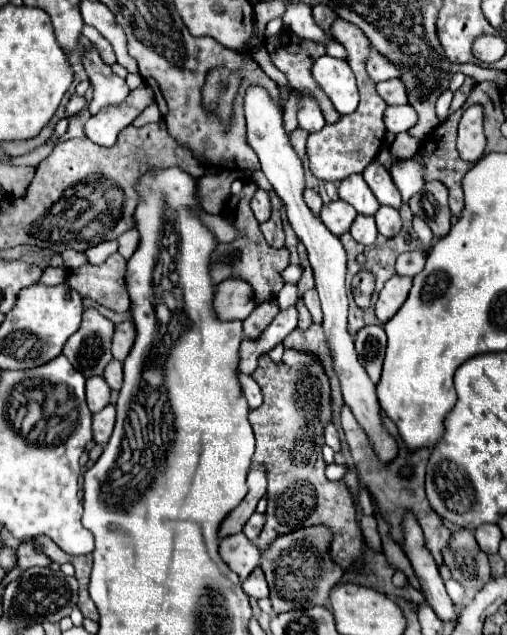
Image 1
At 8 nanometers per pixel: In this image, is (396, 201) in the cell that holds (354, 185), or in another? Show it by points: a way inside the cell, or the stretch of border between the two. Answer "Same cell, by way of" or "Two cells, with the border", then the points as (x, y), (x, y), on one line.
Two cells, with the border (362, 174), (381, 206)

